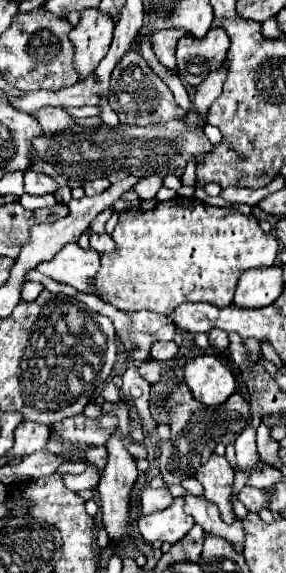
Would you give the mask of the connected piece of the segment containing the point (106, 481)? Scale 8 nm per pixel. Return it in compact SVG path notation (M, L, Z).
M118 433L110 435L110 439L106 441L106 449L108 449L108 463L102 471L98 491L100 491L100 507L102 507L102 519L104 519L106 531L110 535L110 541L114 541L118 545L120 541L128 541L128 539L124 539L126 525L128 525L128 507L130 507L128 501L130 501L132 485L138 477L138 469L136 469L136 459L128 453L128 449L124 447L124 441Z

